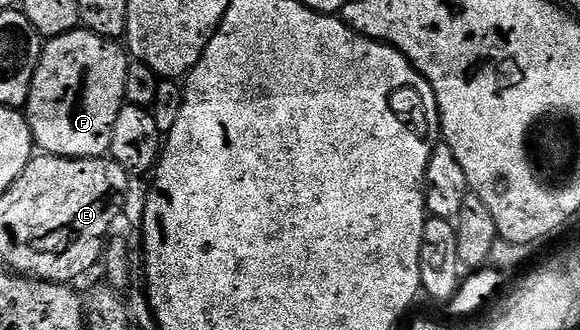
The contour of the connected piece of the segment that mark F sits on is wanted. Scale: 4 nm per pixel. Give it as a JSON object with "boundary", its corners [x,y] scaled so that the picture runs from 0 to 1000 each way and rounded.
{"boundary":[[[141,79],[128,97],[86,112],[76,130],[43,318],[43,348],[62,452],[83,473],[124,473],[134,485],[183,476],[191,455],[195,370],[202,370],[202,345],[216,312],[221,191],[222,170],[210,130],[171,109],[166,97],[152,97]]]}

